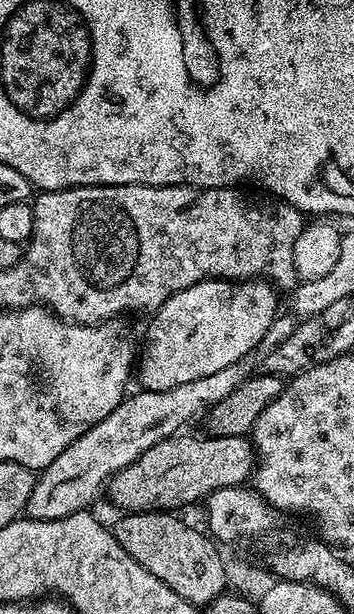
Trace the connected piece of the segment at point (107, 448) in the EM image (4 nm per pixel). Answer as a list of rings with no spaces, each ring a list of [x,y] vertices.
[[[241,358],[236,364],[228,364],[228,368],[220,368],[220,372],[211,372],[209,376],[180,384],[180,388],[164,392],[139,389],[138,394],[131,393],[123,398],[114,411],[100,420],[100,424],[72,440],[72,444],[68,444],[68,448],[64,448],[64,452],[60,452],[60,456],[56,456],[56,460],[37,475],[32,496],[28,496],[26,501],[25,517],[60,520],[93,507],[98,493],[107,489],[113,474],[128,468],[128,464],[148,452],[152,444],[175,437],[185,427],[182,426],[185,422],[192,421],[197,414],[205,415],[211,406],[220,404],[224,396],[232,396],[234,389],[255,373],[256,366],[252,363],[250,358]]]

